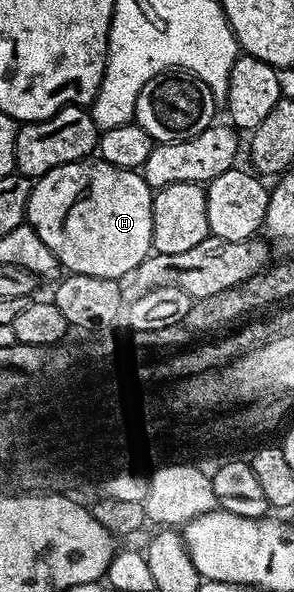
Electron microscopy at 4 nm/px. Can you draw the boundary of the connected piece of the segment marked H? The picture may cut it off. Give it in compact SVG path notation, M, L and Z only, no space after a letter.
M87 158L56 166L33 181L25 223L40 234L40 242L56 254L59 265L67 273L121 281L151 255L153 201L154 192L147 186L141 171L117 168L100 158Z

